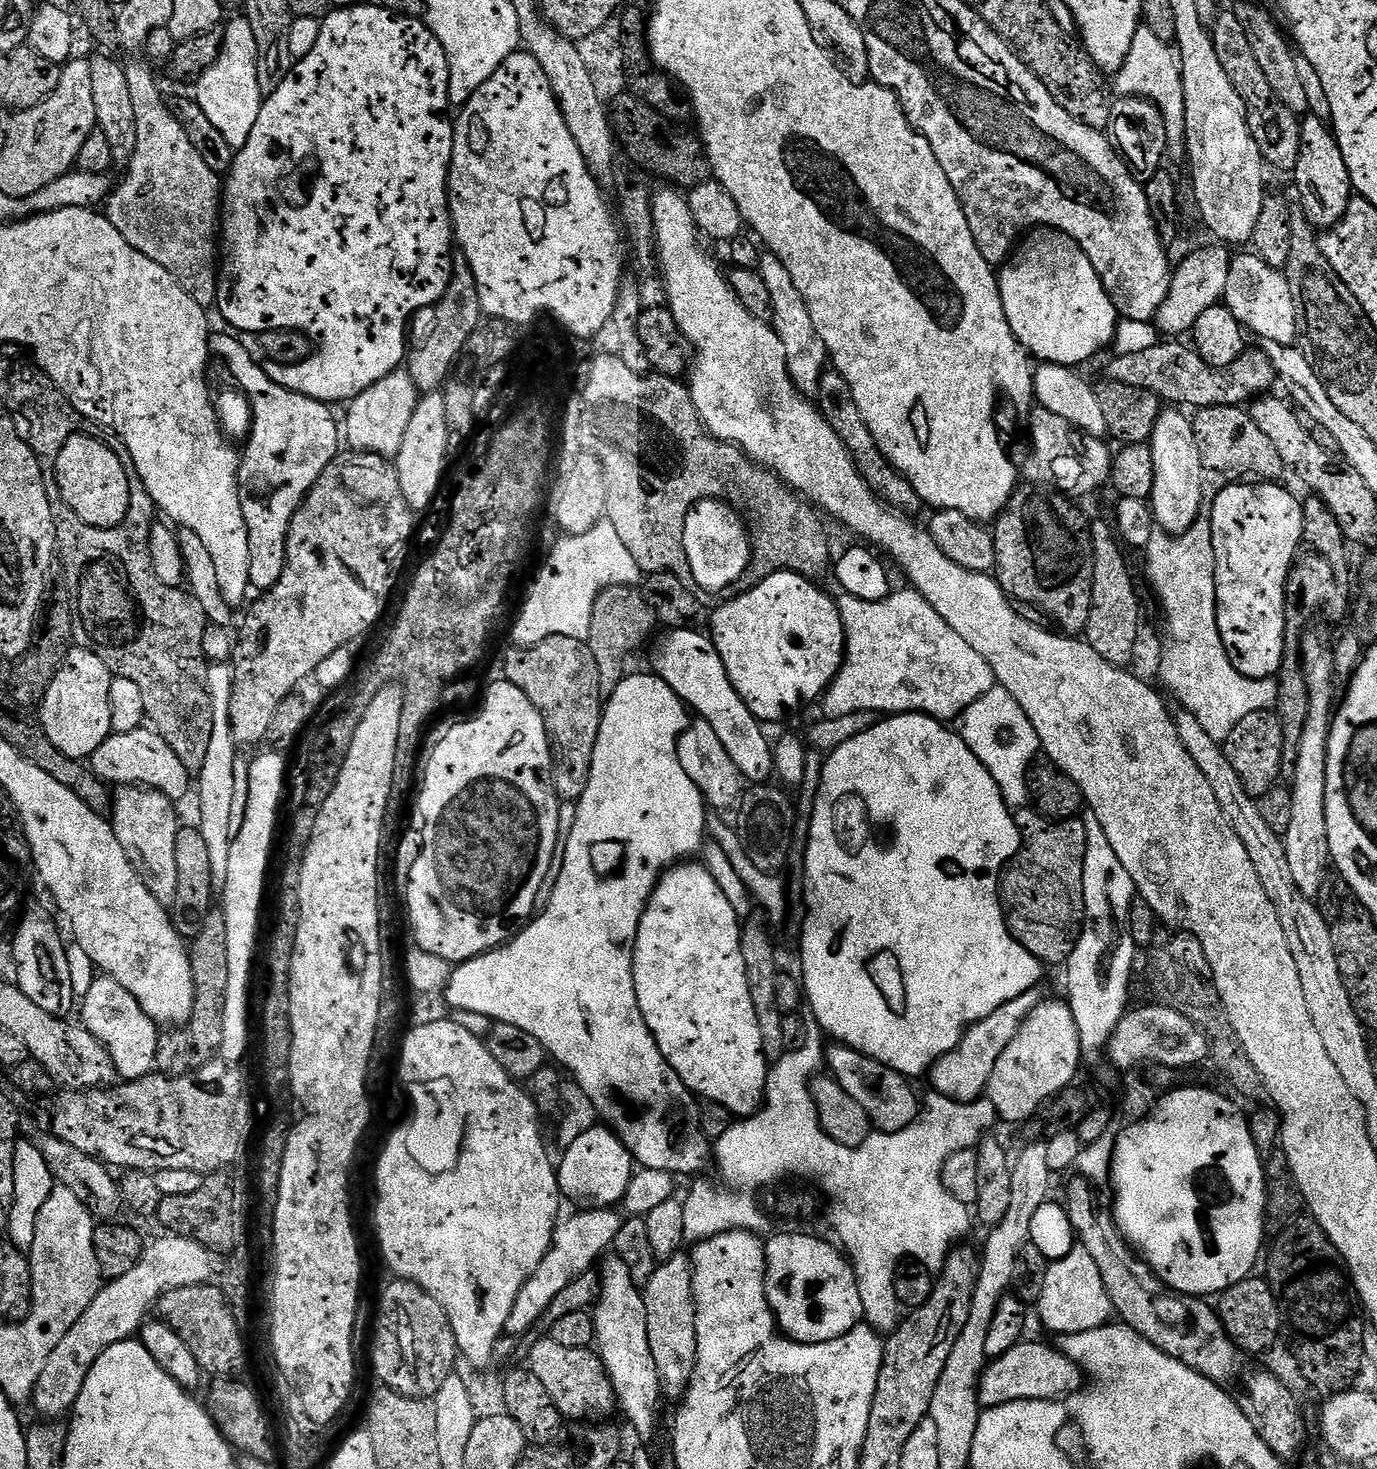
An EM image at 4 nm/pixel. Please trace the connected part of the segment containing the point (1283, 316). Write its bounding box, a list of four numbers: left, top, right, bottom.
[1223,256,1298,345]

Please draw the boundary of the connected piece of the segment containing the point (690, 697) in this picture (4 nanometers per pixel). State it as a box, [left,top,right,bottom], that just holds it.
[651,627,770,778]

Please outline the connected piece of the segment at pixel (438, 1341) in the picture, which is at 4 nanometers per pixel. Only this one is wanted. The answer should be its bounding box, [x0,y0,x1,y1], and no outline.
[372,1278,458,1400]

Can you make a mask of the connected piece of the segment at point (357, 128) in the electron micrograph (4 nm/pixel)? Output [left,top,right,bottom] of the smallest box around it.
[215,2,454,406]

